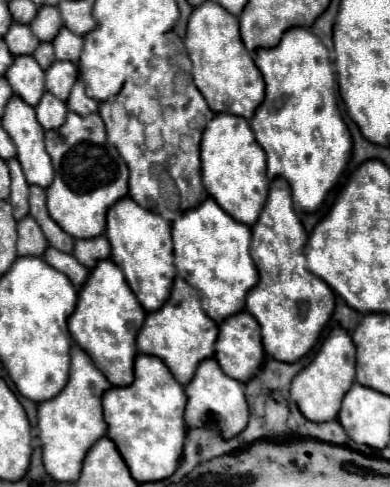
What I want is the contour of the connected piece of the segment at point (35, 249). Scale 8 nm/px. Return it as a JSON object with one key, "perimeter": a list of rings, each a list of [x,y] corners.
{"perimeter":[[[25,217],[17,223],[17,253],[19,255],[33,255],[33,257],[43,257],[45,249],[49,243],[45,241],[45,235],[41,233],[41,227],[33,221],[33,217]]]}

